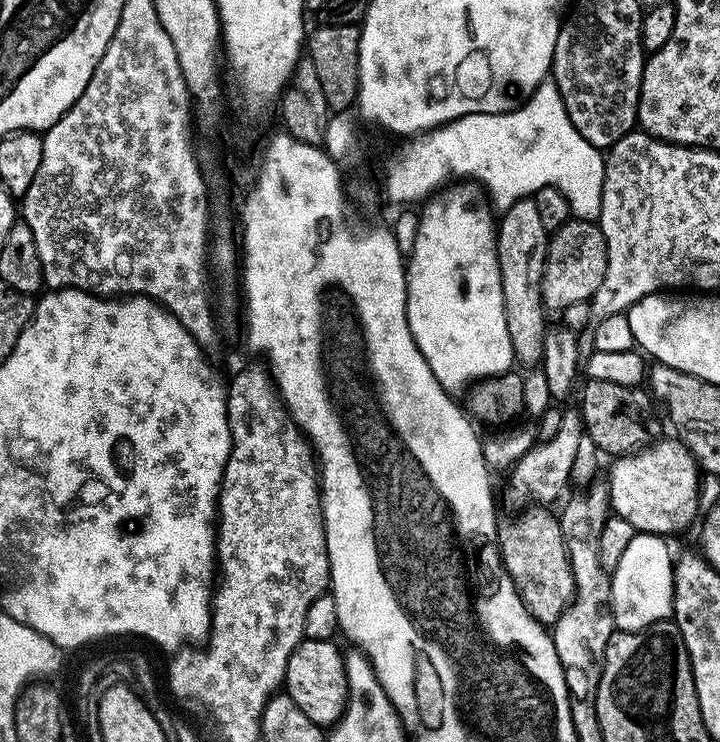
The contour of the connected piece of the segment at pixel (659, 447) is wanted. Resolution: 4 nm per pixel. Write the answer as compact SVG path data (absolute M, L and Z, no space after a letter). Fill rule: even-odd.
M660 440L657 444L649 443L647 446L641 447L639 450L633 451L631 454L620 454L615 457L616 460L612 464L612 473L608 476L606 487L608 490L608 498L610 501L610 508L613 513L622 518L626 518L626 522L630 522L630 526L634 526L637 533L640 534L668 534L664 532L680 532L692 519L696 516L696 507L700 504L700 472L698 467L698 460L688 453L688 448L684 444L679 444L676 440Z

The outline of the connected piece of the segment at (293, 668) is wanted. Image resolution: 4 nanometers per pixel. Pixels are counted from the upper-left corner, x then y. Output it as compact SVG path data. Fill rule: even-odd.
M301 640L288 663L288 675L286 677L286 695L292 699L310 718L310 722L321 726L335 725L336 721L343 715L344 709L348 707L348 666L345 653L340 653L340 648L332 640Z

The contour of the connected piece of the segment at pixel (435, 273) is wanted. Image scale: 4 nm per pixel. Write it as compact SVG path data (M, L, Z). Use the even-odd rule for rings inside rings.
M474 185L452 188L437 200L429 199L419 213L420 225L414 250L406 260L408 281L408 325L416 349L426 358L436 381L446 390L453 390L467 376L478 378L507 372L513 367L510 330L506 330L506 310L502 298L500 263L496 257L498 235L494 216L479 208L480 192Z

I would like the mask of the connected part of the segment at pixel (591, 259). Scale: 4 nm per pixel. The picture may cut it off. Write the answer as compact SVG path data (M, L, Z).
M570 218L557 232L551 233L548 258L544 263L544 280L540 283L545 309L563 310L576 302L591 301L602 286L608 266L608 243L599 223Z

